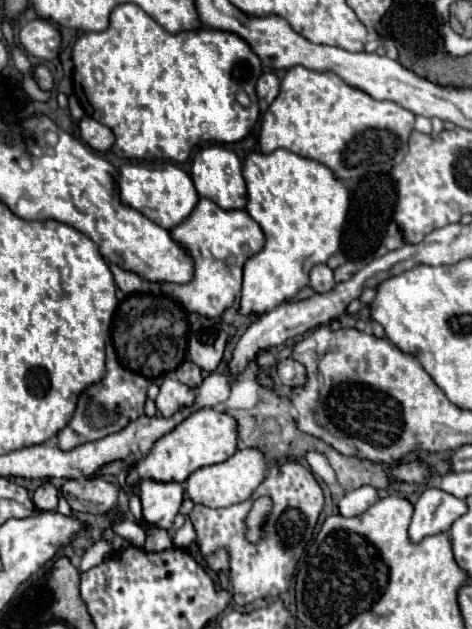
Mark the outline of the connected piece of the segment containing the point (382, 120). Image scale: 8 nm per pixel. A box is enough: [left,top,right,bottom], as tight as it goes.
[260,66,414,180]

